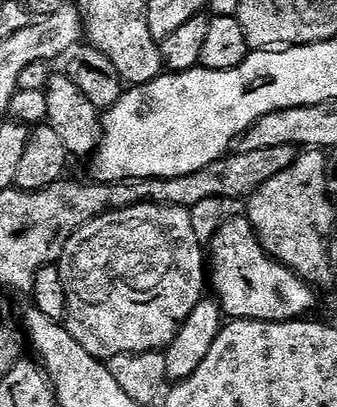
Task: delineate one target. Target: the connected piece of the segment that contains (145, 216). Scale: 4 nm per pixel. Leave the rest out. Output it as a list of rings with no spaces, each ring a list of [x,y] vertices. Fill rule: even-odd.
[[[145,202],[129,208],[109,210],[102,213],[101,216],[95,216],[90,222],[82,225],[66,242],[64,252],[58,261],[58,267],[62,274],[62,286],[66,286],[66,310],[68,311],[66,327],[68,333],[74,338],[74,342],[78,342],[78,346],[82,346],[82,350],[86,350],[86,354],[105,362],[115,356],[133,356],[139,352],[155,352],[167,348],[170,342],[174,342],[182,322],[186,322],[186,318],[190,318],[194,306],[198,306],[198,302],[205,299],[206,296],[206,252],[198,242],[198,238],[194,238],[194,230],[190,226],[190,214],[186,208]],[[152,226],[158,228],[156,236],[150,234]]]

